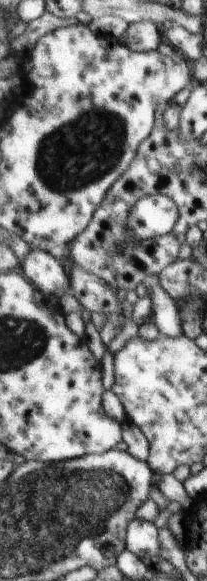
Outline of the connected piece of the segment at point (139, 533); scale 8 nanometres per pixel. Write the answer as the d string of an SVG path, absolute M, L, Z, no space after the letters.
M136 516L130 527L126 529L126 550L132 551L146 561L155 556L162 556L158 527Z

